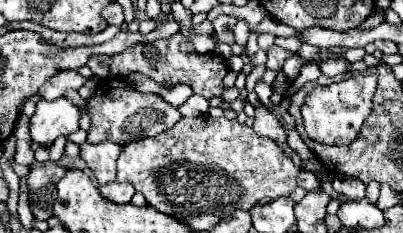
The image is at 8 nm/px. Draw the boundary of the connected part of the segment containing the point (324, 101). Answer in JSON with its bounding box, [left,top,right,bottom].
[302,74,376,146]

